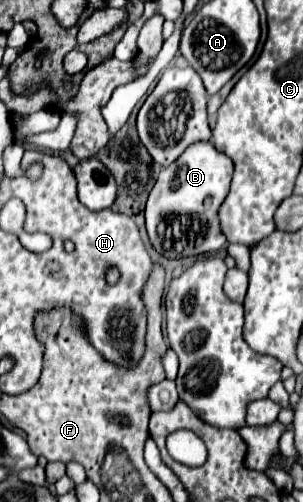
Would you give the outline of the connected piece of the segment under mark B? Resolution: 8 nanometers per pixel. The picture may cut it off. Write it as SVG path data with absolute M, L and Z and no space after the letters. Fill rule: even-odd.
M211 142L191 144L171 166L163 168L148 196L144 210L145 227L153 248L161 252L165 258L185 258L223 250L227 246L227 238L219 226L219 206L223 204L223 198L227 198L231 178L233 178L231 158L215 150ZM169 214L199 218L197 222L191 222L189 232L185 230L183 238L175 238L171 246L165 244L157 234L159 220Z

